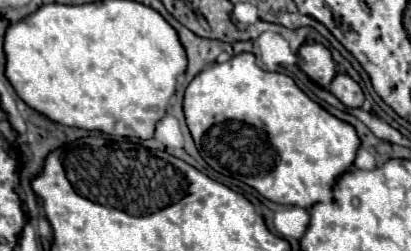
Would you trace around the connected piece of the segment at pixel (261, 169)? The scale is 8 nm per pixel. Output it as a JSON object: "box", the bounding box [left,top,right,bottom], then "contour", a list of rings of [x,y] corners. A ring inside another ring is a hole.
{"box":[183,53,361,209],"contour":[[[253,53],[235,55],[227,63],[215,63],[207,71],[201,71],[185,91],[183,111],[201,157],[215,171],[247,183],[269,201],[301,209],[309,209],[315,203],[333,203],[335,183],[353,167],[361,145],[353,125],[337,119],[309,99],[289,75],[263,71],[255,63]]]}

